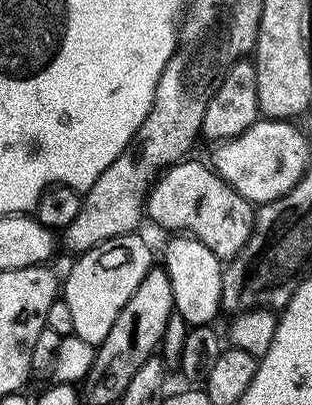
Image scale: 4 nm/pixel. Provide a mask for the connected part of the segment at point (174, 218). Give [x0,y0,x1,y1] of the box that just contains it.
[145,157,255,261]

